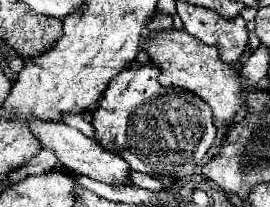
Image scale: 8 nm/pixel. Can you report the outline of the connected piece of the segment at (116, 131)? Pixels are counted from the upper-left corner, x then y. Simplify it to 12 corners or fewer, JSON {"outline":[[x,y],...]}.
{"outline":[[131,63],[95,141],[167,187],[215,141],[207,103]]}

